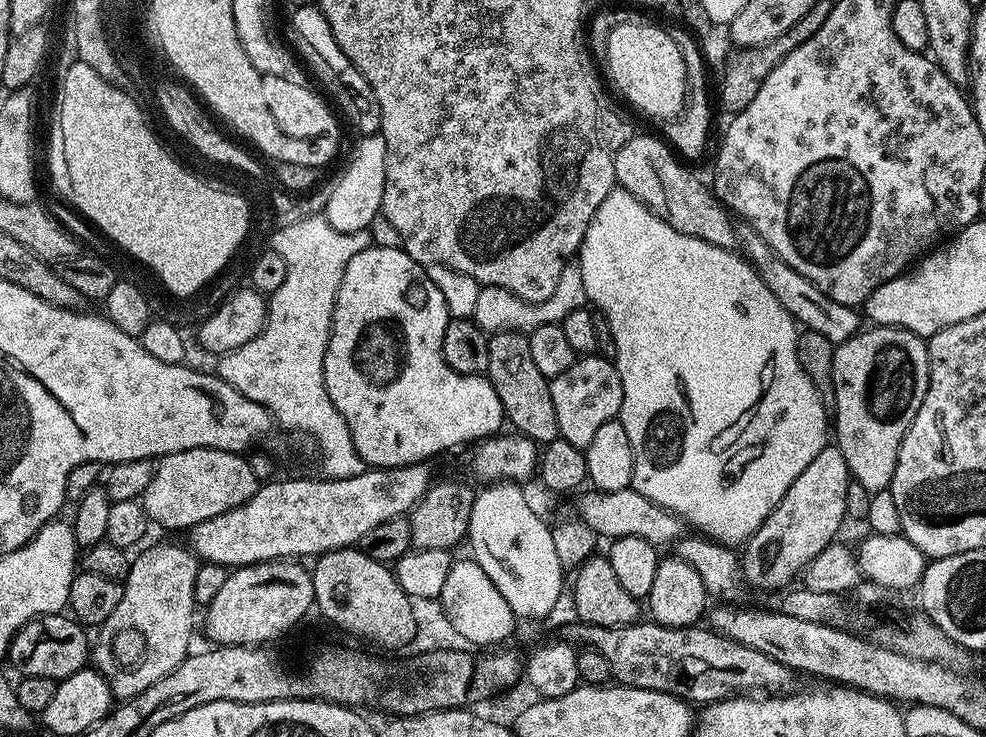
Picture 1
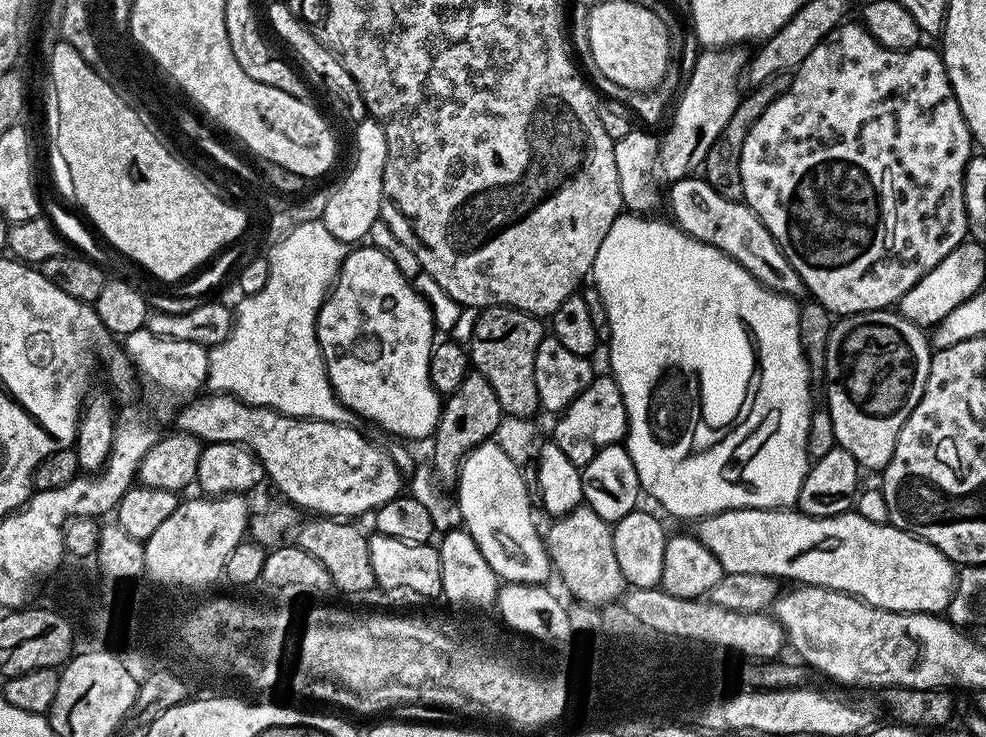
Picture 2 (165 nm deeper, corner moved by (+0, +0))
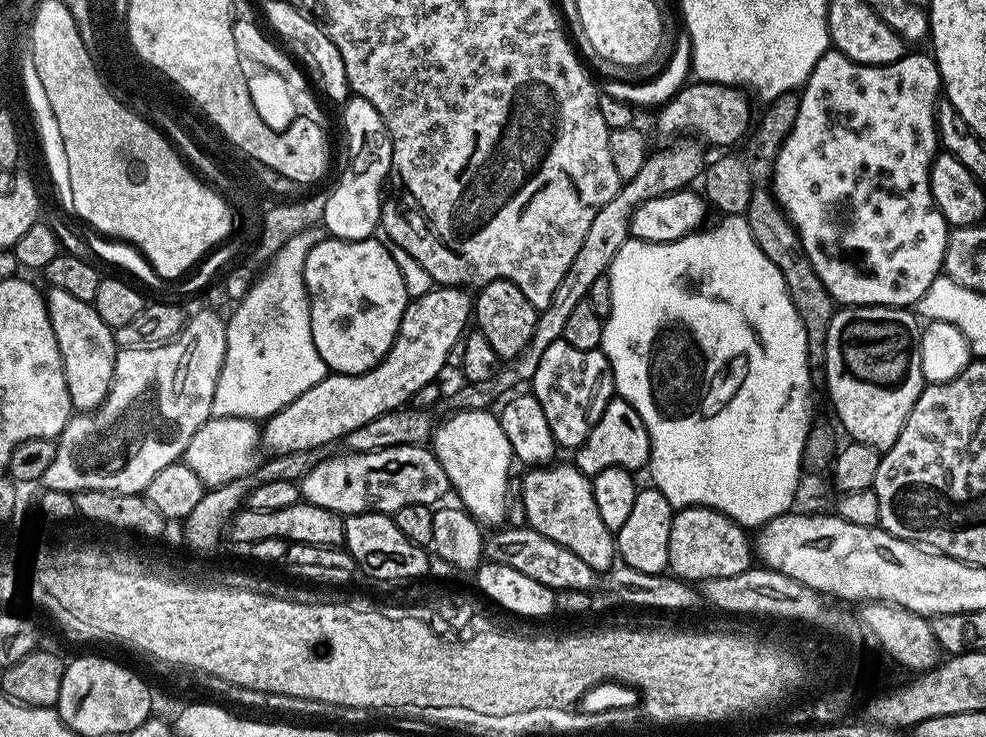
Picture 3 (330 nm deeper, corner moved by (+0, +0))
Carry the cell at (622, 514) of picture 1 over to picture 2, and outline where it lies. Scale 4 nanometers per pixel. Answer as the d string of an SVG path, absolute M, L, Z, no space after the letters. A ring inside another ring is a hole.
M735 508L716 515L701 517L694 535L716 558L725 573L756 573L788 578L804 586L836 589L864 600L876 608L891 612L943 613L956 587L955 564L933 544L910 535L891 524L866 521L855 510L838 516L808 516L795 509Z

